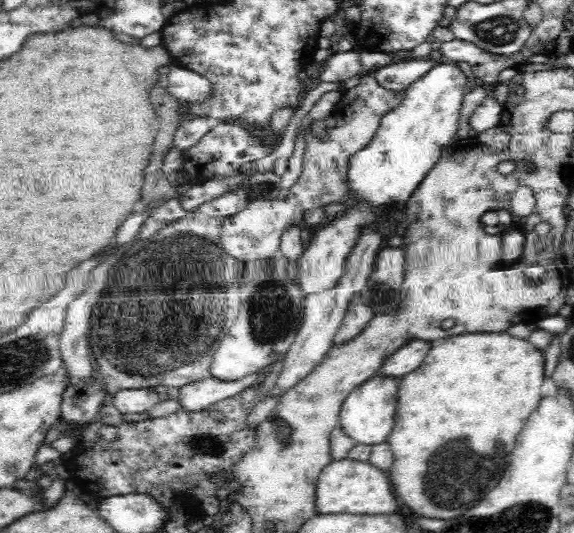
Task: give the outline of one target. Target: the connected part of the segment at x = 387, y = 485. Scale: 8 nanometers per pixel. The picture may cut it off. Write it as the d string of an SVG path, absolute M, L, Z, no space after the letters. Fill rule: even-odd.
M349 457L331 460L317 483L315 495L317 513L359 513L359 515L379 515L379 513L395 513L397 509L396 495L388 474L373 466L369 461L360 462Z

